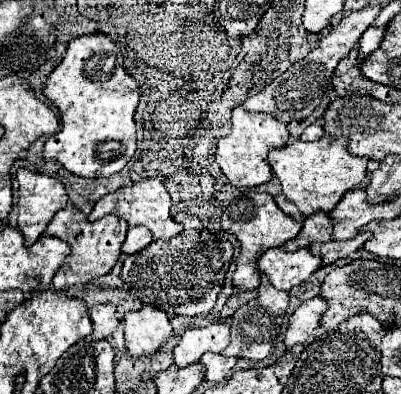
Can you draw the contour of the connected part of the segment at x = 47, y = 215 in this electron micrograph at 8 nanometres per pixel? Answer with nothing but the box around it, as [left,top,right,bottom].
[16,167,68,247]

